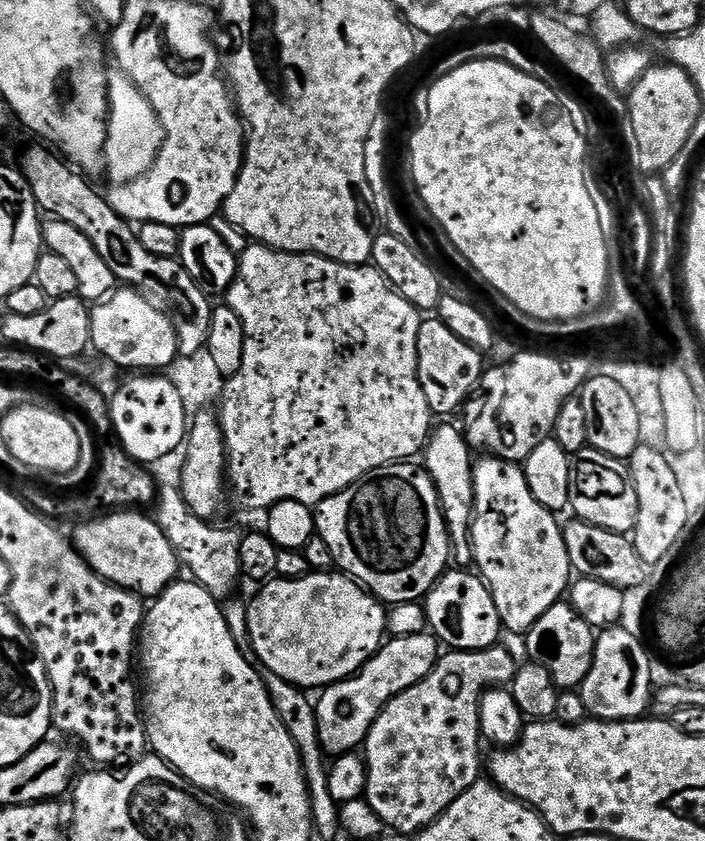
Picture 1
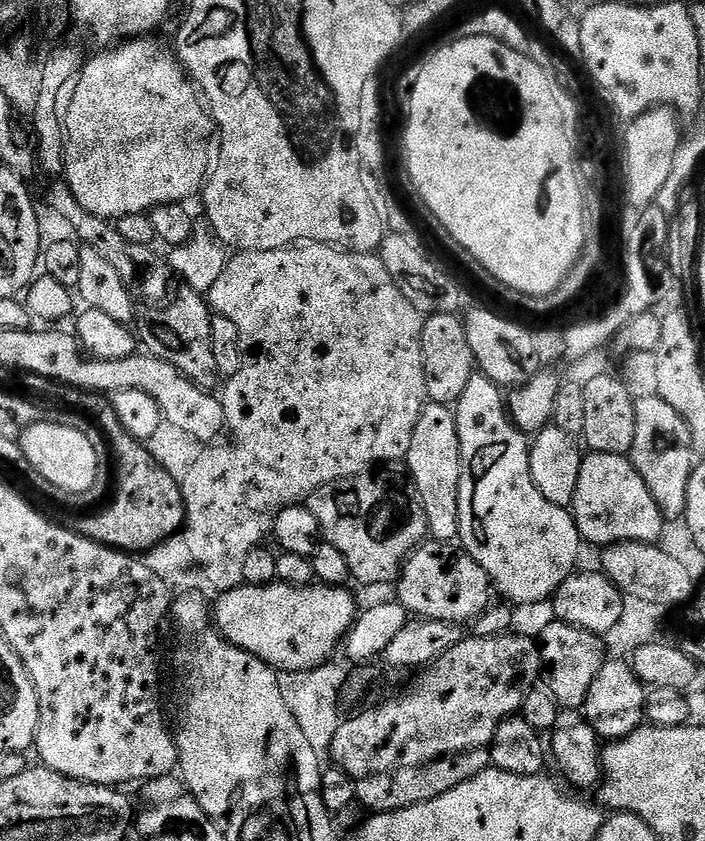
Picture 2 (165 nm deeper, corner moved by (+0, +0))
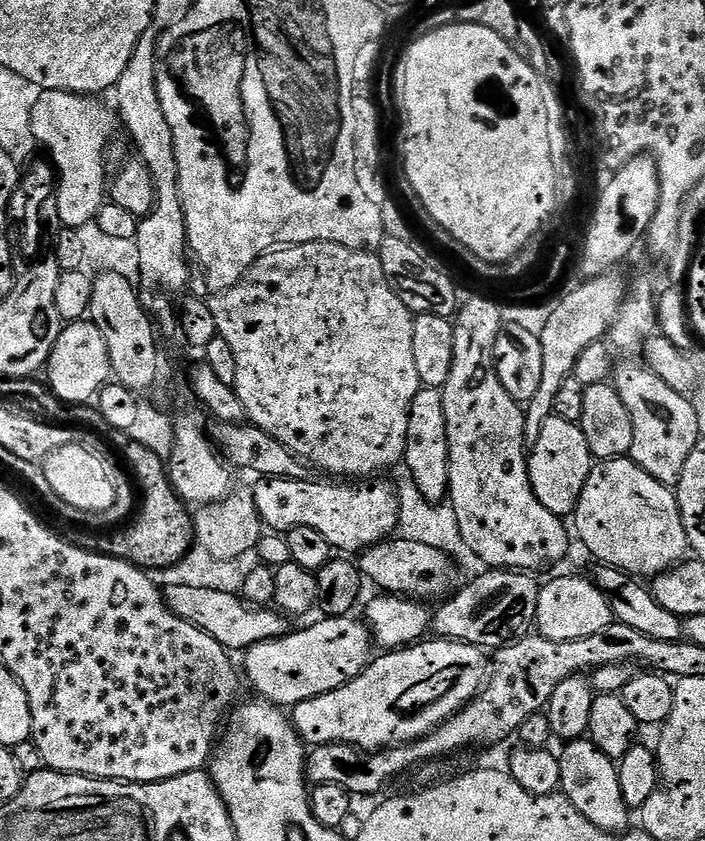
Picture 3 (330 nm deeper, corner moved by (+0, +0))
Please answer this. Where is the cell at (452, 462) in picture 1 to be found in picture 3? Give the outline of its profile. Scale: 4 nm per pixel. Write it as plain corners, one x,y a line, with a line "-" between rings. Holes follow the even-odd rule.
421,387
420,392
414,398
410,406
410,426
402,464
403,467
408,467
407,475
413,484
418,486
426,502
440,506
449,499
450,470
448,469
446,406
441,389

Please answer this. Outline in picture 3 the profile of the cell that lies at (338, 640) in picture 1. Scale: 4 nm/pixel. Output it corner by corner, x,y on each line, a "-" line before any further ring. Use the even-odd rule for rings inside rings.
168,586
163,589
163,593
166,606
171,612
198,626
198,630
210,634
210,638
229,650
247,650
267,640
275,640
285,635
290,628
289,621
279,611
268,606
253,606
237,593
219,593
218,590
191,589
185,586

